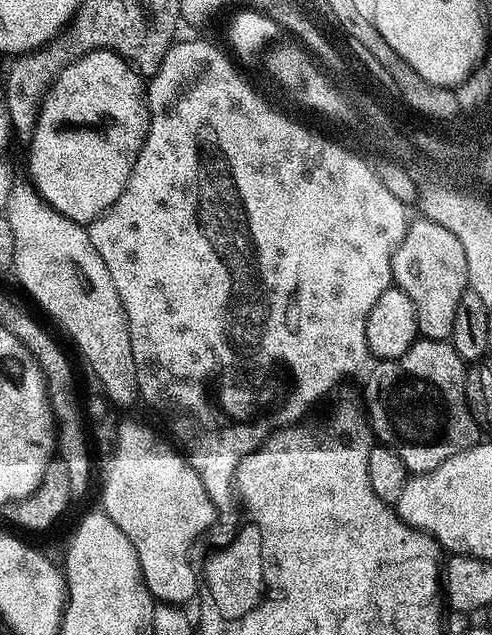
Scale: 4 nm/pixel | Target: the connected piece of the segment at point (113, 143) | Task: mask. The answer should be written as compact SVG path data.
M108 50L84 54L46 93L36 122L34 137L30 139L29 183L60 214L72 218L83 226L98 219L113 208L126 188L132 166L146 141L150 125L150 108L146 104L147 85L128 61Z

